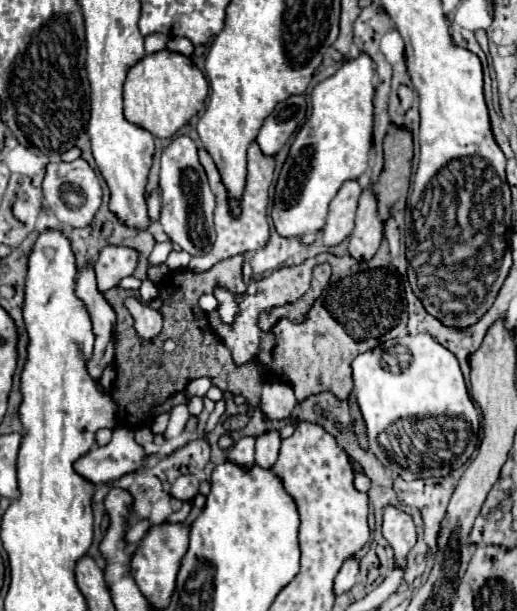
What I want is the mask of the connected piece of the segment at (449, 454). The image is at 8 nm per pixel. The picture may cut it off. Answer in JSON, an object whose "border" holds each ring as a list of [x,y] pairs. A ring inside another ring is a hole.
{"border":[[[429,332],[389,340],[365,354],[357,356],[351,364],[353,382],[359,408],[367,426],[369,448],[383,462],[383,434],[399,422],[407,422],[399,434],[403,434],[403,462],[399,462],[399,476],[403,480],[417,480],[431,470],[439,470],[439,476],[449,476],[463,466],[477,448],[479,442],[479,410],[467,394],[467,386],[453,352],[441,346]],[[397,346],[407,346],[411,362]],[[391,358],[401,358],[401,366],[393,368]]]}

